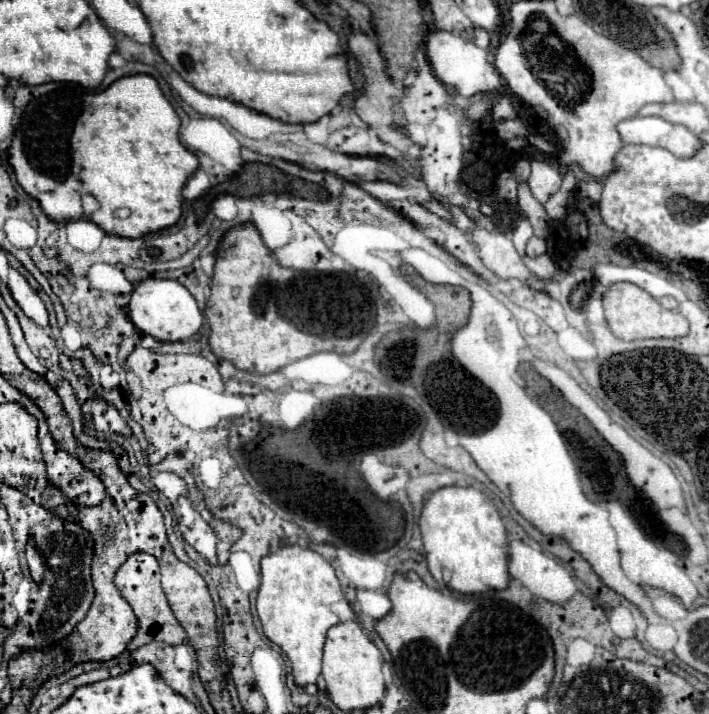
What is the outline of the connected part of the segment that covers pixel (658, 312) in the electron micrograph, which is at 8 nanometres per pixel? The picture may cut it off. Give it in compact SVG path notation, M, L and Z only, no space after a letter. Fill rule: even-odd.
M630 282L612 284L604 296L604 316L616 338L622 340L644 340L644 338L678 338L688 334L688 320L674 310L666 310L656 298L652 298L646 290Z

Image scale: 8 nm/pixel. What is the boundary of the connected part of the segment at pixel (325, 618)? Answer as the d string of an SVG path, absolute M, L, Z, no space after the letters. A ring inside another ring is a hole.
M298 544L280 546L274 554L262 558L262 584L256 598L256 610L266 638L286 652L292 664L294 682L300 688L316 684L316 678L322 672L326 632L338 624L332 604L342 598L334 568L314 550L300 548Z

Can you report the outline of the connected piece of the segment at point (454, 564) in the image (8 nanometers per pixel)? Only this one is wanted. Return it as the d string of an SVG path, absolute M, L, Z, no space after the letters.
M444 486L436 490L424 504L420 514L420 532L424 542L424 552L428 560L428 568L432 576L442 582L442 570L448 570L452 576L448 580L448 588L462 594L476 594L488 590L502 590L508 586L508 536L504 522L494 506L494 502L480 492L478 488L460 488L460 486Z

